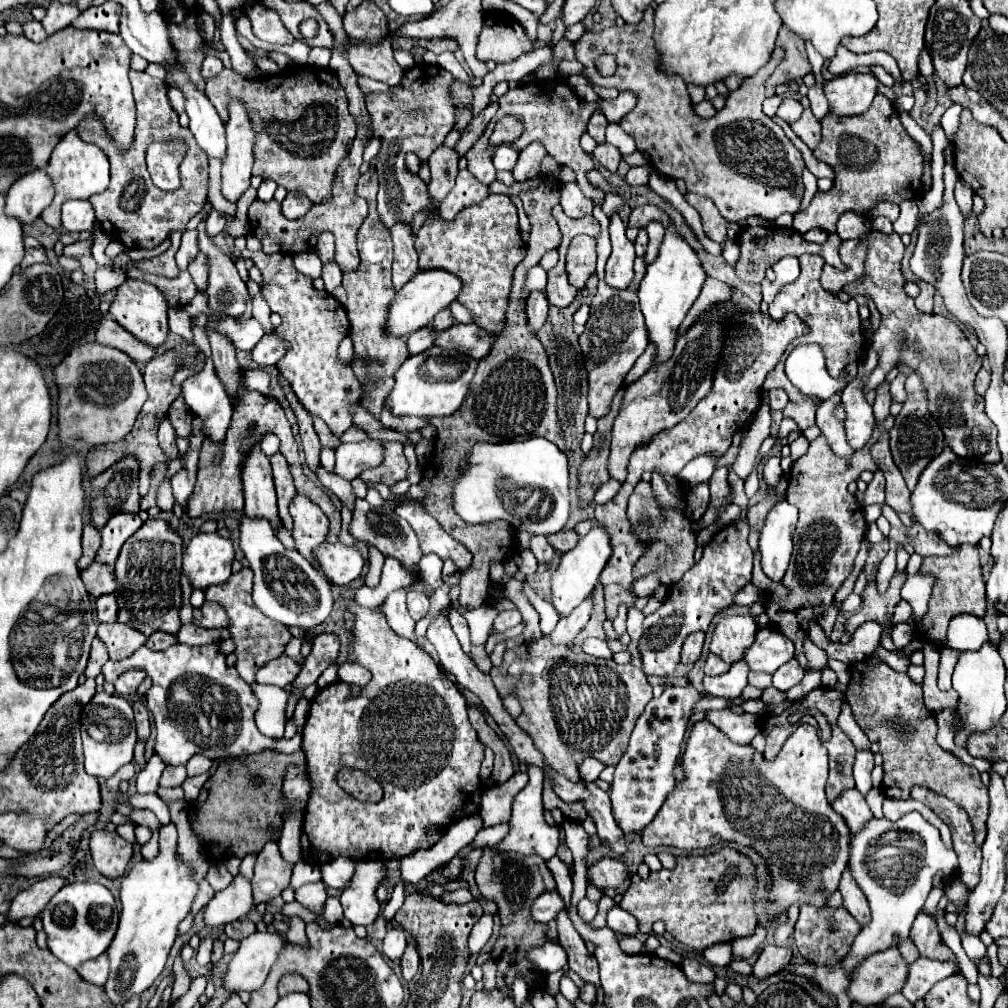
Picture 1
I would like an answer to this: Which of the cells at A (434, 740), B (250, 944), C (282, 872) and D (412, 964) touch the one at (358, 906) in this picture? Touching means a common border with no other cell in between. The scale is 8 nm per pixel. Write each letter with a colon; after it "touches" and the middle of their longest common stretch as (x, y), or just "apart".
A: touches (371, 859)
B: apart
C: apart
D: apart

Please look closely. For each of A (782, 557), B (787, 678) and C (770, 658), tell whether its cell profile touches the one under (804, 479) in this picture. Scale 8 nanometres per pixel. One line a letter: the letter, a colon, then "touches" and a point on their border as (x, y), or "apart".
A: touches (792, 535)
B: touches (799, 663)
C: touches (786, 636)

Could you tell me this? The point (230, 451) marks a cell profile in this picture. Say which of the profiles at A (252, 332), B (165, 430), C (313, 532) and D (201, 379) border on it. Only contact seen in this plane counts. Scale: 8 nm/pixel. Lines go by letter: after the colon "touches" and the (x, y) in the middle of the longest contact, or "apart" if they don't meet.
A: apart
B: apart
C: touches (321, 511)
D: touches (227, 428)

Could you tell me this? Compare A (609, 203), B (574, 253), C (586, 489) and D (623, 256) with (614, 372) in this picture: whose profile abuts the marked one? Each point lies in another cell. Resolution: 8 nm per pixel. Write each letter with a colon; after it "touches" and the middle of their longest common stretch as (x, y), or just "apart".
A: touches (604, 212)
B: touches (596, 255)
C: touches (611, 403)
D: touches (607, 260)

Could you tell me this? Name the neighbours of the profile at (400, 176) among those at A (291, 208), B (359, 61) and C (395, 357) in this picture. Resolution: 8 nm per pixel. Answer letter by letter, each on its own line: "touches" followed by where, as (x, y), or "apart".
A: apart
B: touches (400, 81)
C: touches (376, 200)

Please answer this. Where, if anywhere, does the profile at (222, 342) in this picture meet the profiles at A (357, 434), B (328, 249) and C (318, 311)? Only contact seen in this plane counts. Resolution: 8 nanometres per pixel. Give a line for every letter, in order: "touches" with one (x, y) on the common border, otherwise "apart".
A: apart
B: apart
C: apart

